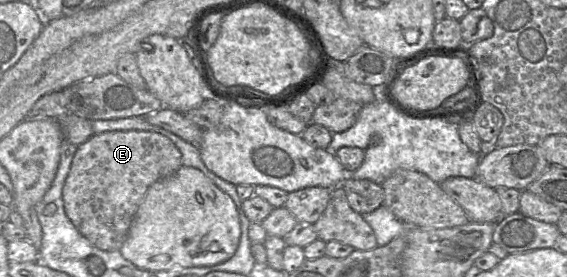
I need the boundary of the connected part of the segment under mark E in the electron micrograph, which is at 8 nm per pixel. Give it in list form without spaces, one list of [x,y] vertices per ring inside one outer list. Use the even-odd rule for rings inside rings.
[[[130,130],[95,134],[78,146],[65,181],[66,215],[92,245],[104,251],[119,251],[149,187],[181,166],[181,152],[159,133]]]

